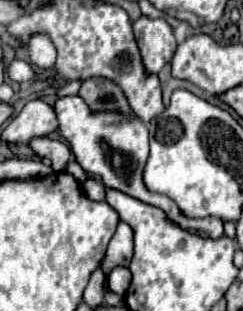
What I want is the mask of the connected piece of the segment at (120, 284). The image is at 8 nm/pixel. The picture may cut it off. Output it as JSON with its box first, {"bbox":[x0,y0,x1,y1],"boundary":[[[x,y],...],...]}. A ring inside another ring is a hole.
{"bbox":[108,267,130,295],"boundary":[[[114,267],[108,273],[108,289],[110,291],[114,291],[118,295],[124,295],[128,285],[130,285],[130,271],[126,267]]]}

